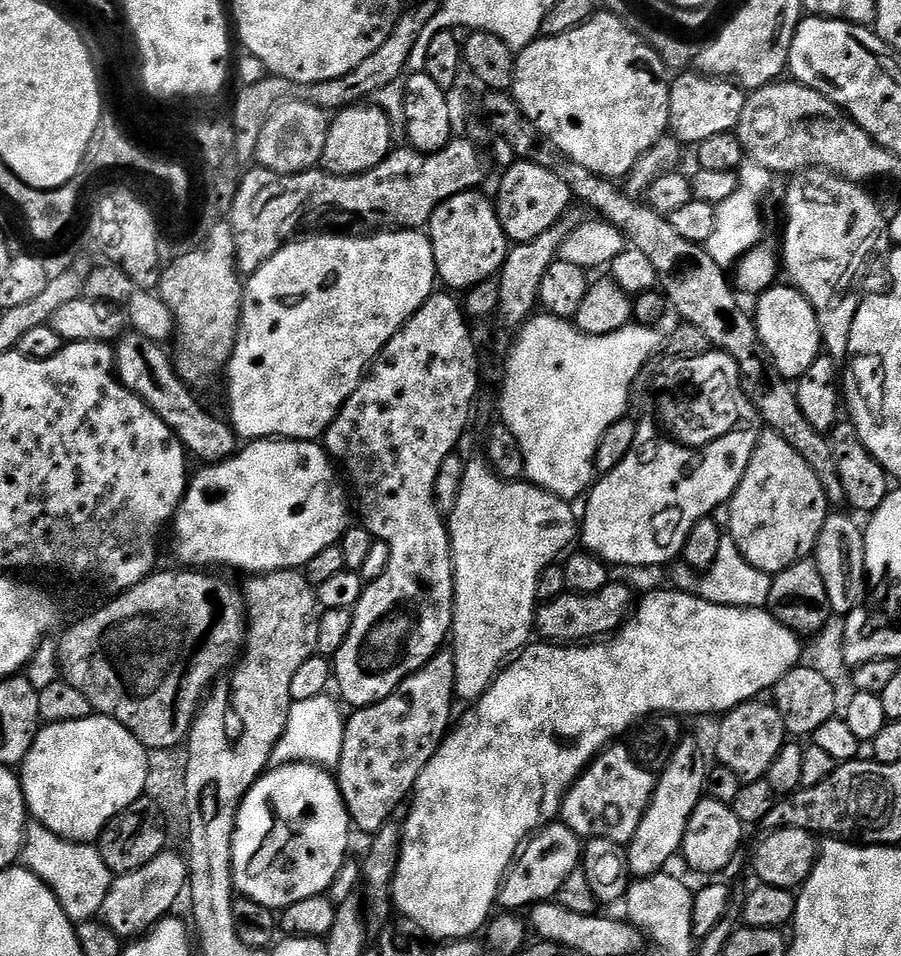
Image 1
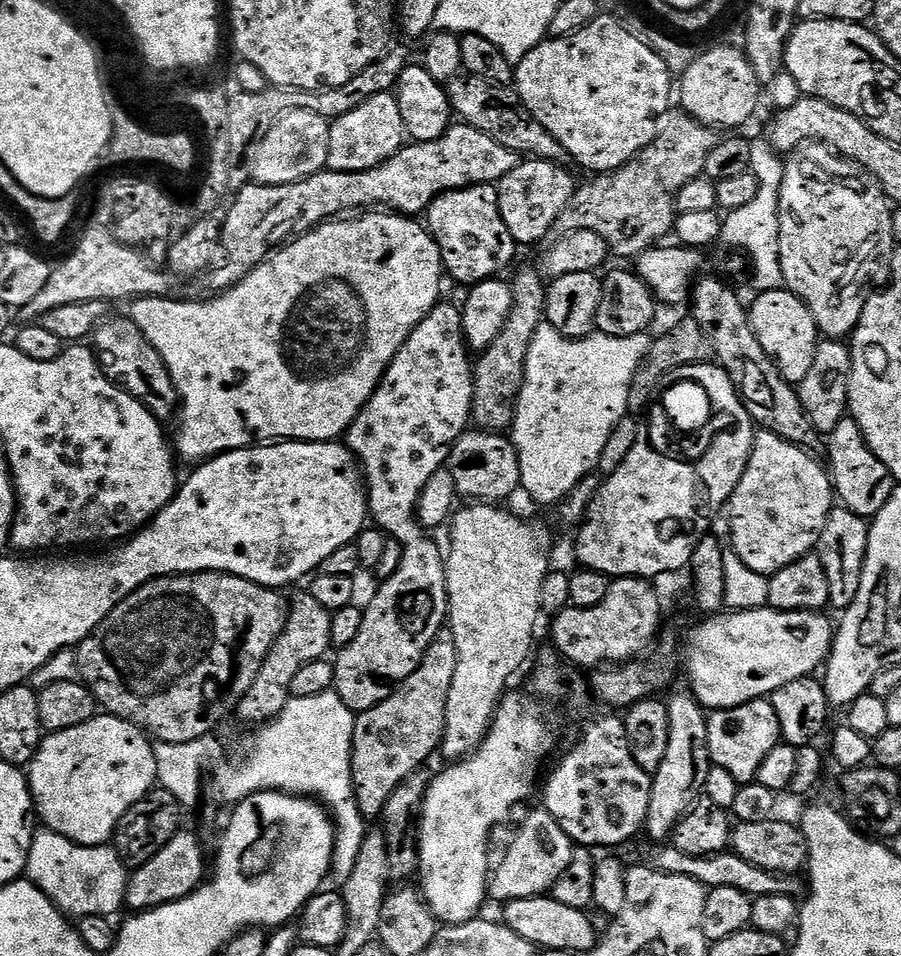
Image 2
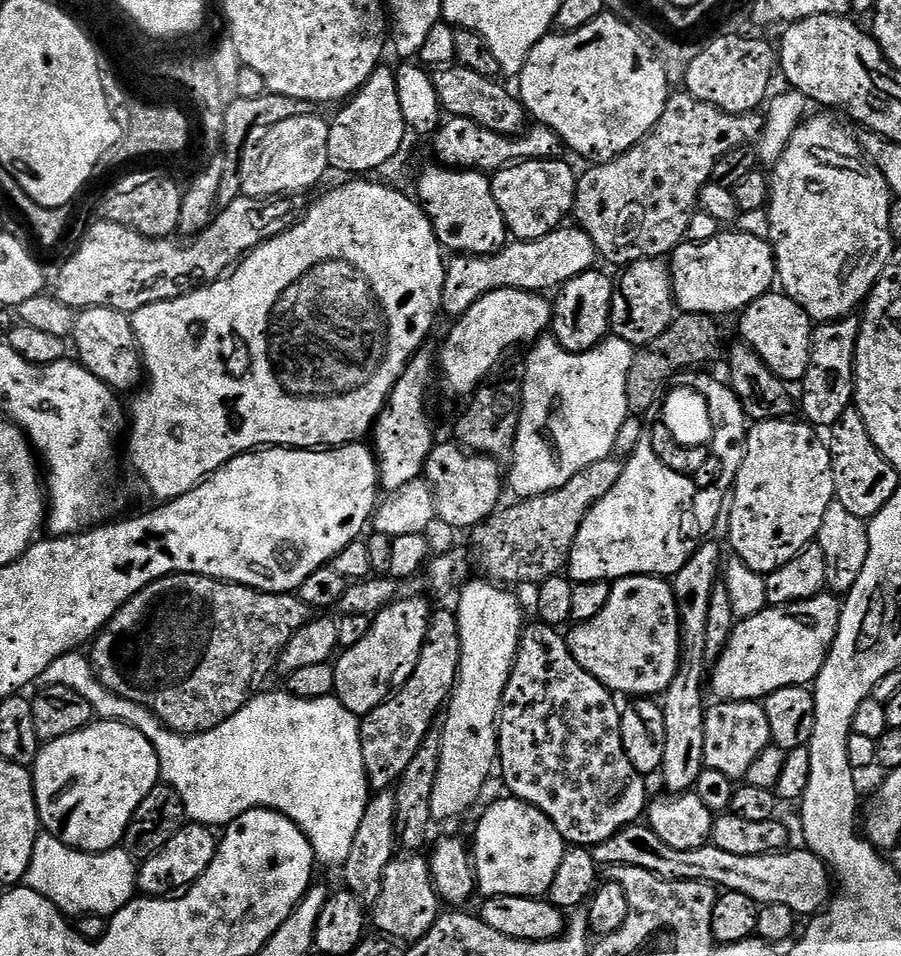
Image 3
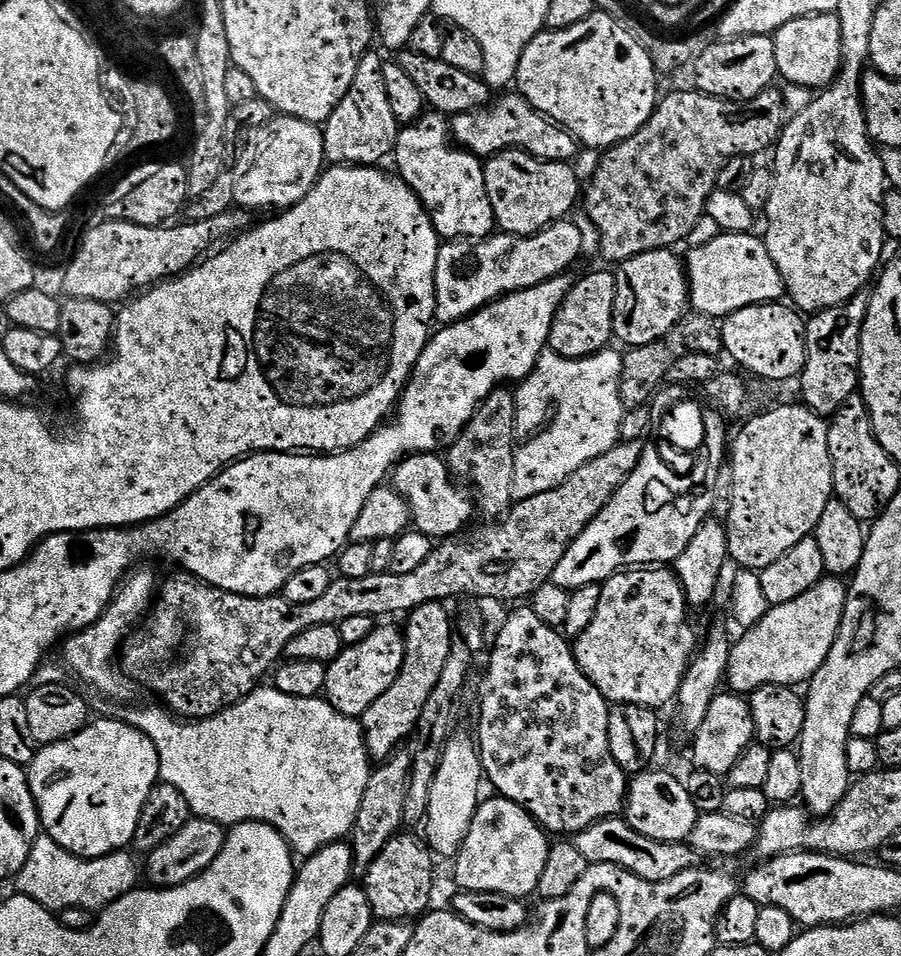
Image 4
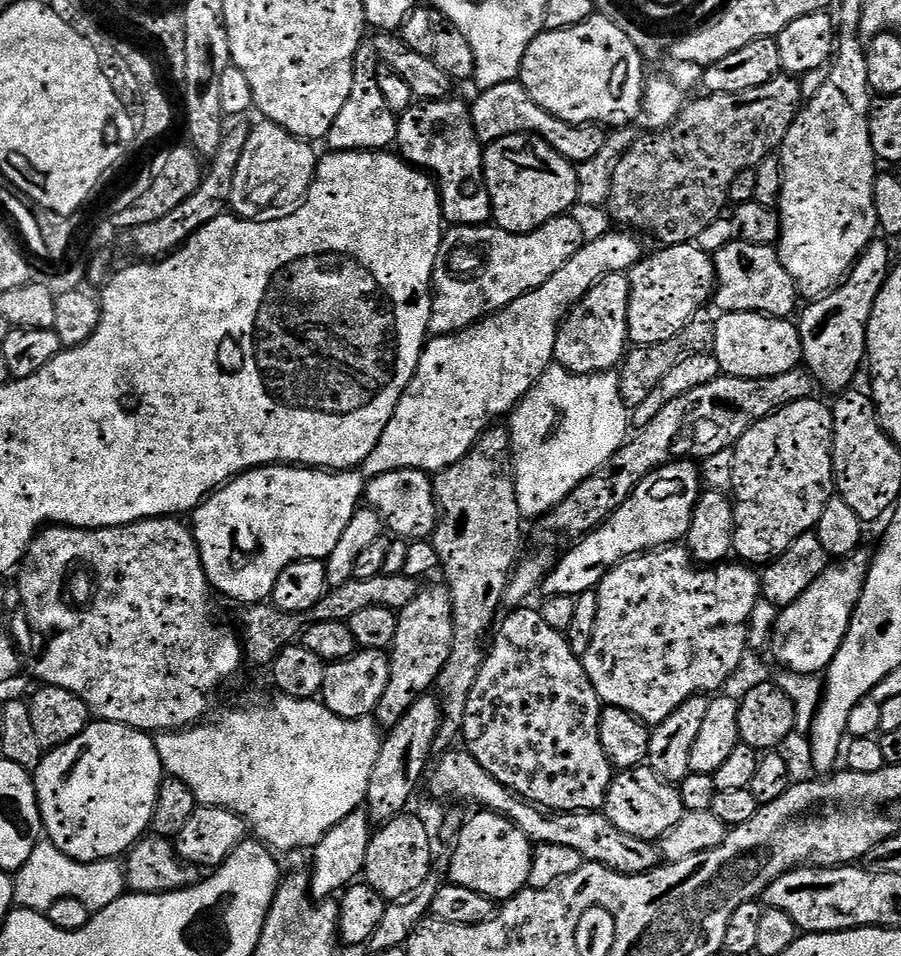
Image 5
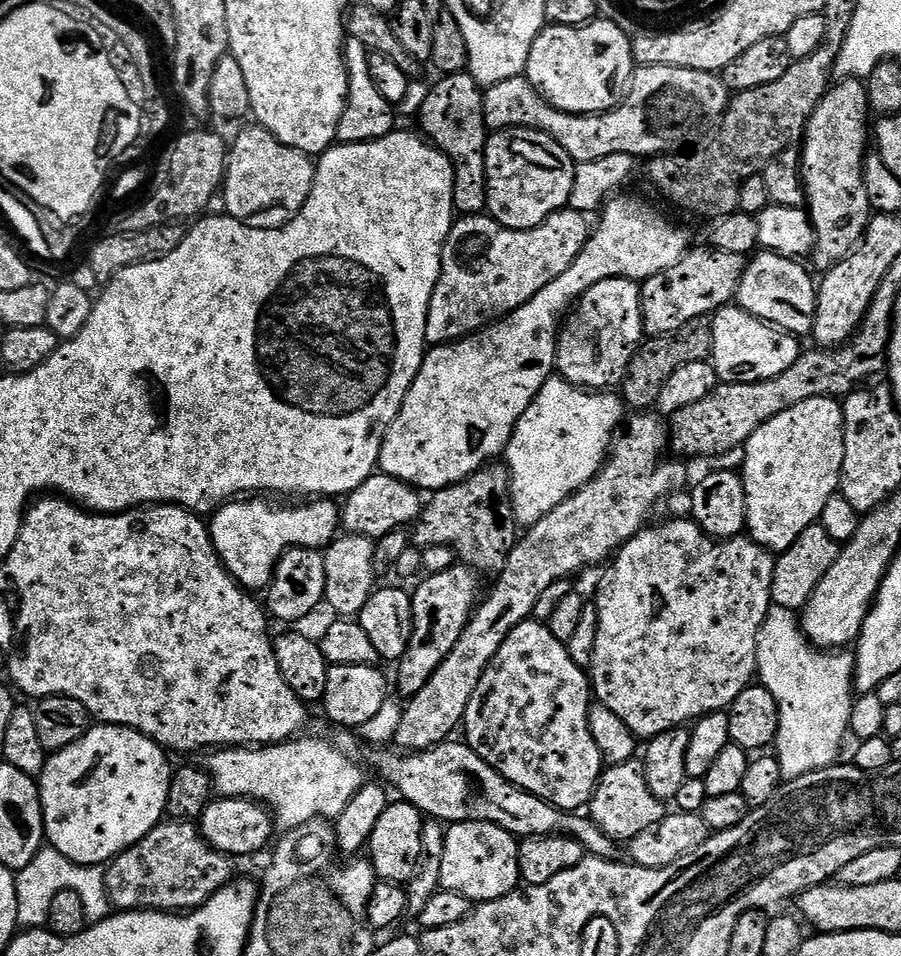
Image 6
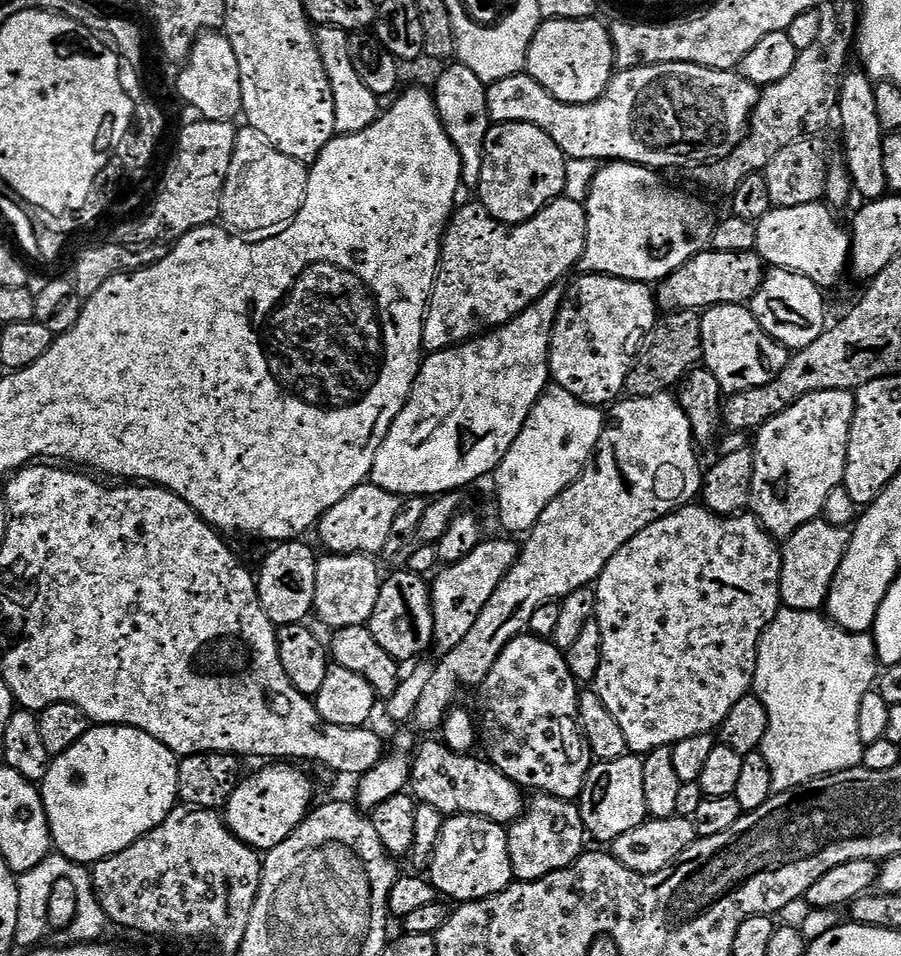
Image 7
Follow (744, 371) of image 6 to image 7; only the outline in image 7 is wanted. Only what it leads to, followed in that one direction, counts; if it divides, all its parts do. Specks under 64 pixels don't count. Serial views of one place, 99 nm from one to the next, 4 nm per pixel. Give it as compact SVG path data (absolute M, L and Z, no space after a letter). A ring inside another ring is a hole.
M723 304L703 309L700 317L702 326L703 367L708 368L718 378L726 394L735 394L766 386L782 374L790 352L752 316L751 307L743 304Z

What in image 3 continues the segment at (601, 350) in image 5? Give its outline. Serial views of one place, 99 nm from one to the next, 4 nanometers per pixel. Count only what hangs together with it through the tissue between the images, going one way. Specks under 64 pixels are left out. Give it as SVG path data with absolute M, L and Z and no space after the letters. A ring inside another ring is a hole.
M593 270L578 274L578 278L570 278L570 282L555 293L550 332L567 352L590 350L609 335L613 283L611 275L608 277L604 272Z

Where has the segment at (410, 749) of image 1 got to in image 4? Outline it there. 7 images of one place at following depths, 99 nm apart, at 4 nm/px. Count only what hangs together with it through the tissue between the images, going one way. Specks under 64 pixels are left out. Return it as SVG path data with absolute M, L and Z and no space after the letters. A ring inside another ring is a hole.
M443 603L418 606L407 617L408 628L403 631L406 654L402 670L398 678L394 678L394 686L377 698L359 717L364 730L364 744L368 748L369 757L373 761L389 760L405 747L408 739L413 739L414 733L420 727L422 710L426 710L426 702L430 702L430 694L438 686L442 670L446 670L446 662L450 658L452 641L454 639L454 616L447 612Z

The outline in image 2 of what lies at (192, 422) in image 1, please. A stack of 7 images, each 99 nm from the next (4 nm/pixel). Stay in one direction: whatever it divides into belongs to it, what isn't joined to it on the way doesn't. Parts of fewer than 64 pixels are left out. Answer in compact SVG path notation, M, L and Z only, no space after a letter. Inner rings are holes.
M127 315L117 320L105 319L91 337L90 344L96 354L96 360L105 378L116 384L126 394L133 396L146 410L156 415L161 422L175 417L178 412L178 397L176 387L170 378L170 370L166 370L166 362L162 362L162 354L150 346L146 334L138 330L138 326Z

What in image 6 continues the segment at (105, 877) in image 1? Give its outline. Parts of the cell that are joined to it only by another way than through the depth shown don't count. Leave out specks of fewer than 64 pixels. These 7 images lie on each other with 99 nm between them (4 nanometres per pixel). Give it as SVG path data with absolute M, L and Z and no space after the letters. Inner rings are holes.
M51 846L40 849L40 853L26 866L17 871L15 893L18 896L18 926L26 930L47 925L50 904L56 894L62 890L74 890L74 894L82 898L82 906L86 906L89 921L103 920L109 915L108 891L104 881L105 869L90 864L75 864L70 858Z

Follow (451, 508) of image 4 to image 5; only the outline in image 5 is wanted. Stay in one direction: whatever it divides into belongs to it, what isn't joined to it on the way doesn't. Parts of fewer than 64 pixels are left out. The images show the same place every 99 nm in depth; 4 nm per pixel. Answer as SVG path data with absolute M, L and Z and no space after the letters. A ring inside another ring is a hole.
M399 468L371 477L366 484L366 504L379 514L385 529L393 537L407 542L427 541L436 531L438 509L432 489L433 477L422 470Z

